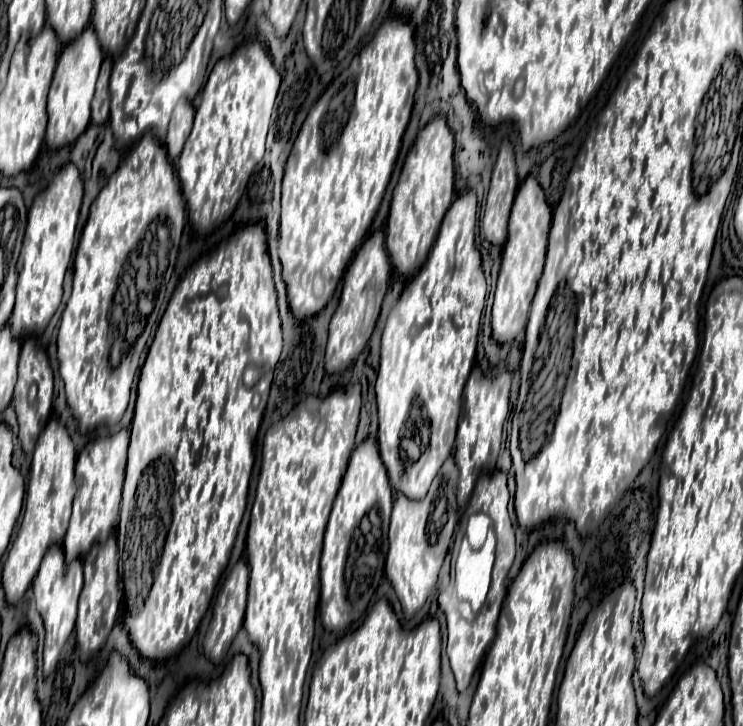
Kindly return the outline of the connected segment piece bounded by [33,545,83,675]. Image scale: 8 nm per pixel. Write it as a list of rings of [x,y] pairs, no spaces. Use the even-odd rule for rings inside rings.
[[[51,545],[41,561],[39,573],[33,579],[33,593],[35,593],[35,603],[37,611],[43,617],[45,623],[45,649],[43,649],[43,673],[49,675],[59,661],[61,647],[65,645],[67,637],[71,635],[75,627],[75,617],[77,617],[77,599],[83,587],[83,565],[81,559],[65,563],[65,555],[61,545]]]

